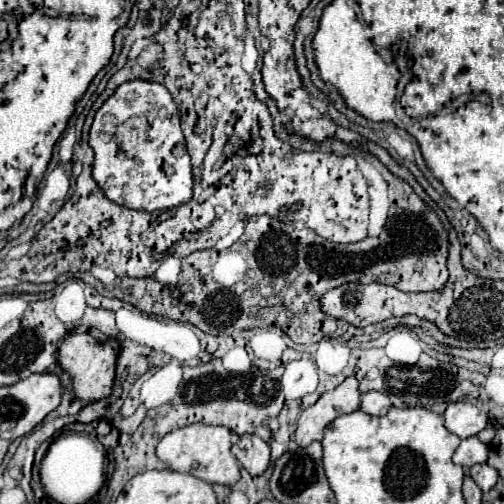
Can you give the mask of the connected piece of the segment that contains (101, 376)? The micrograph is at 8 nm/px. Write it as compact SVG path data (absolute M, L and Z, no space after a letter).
M72 333L64 339L58 349L60 367L72 377L74 393L82 401L98 401L110 395L114 385L114 369L116 369L116 351L108 341L100 341L90 333Z

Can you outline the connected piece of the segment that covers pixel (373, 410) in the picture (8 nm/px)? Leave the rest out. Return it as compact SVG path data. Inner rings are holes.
M368 391L360 397L360 411L368 415L386 415L390 407L392 407L390 399L380 391Z

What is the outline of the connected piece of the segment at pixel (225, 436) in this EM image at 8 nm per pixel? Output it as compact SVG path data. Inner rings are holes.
M192 423L188 427L176 429L168 433L156 447L156 455L170 469L180 473L190 473L202 481L218 483L218 485L234 485L240 479L238 459L230 451L232 447L232 431L228 427L214 427L206 423Z

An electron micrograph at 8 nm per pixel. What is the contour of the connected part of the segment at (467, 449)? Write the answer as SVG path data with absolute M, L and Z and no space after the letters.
M468 437L458 445L452 459L454 459L456 465L462 465L464 469L470 469L472 465L484 463L488 459L488 445L484 445L478 437Z

